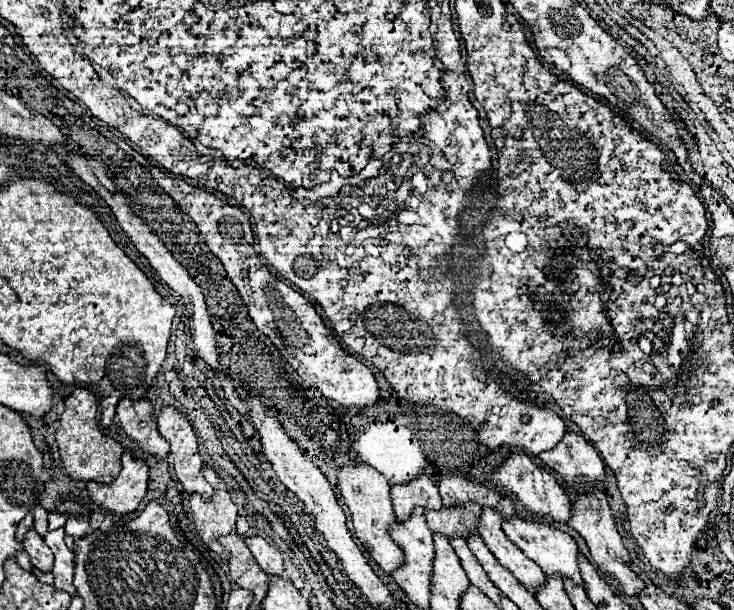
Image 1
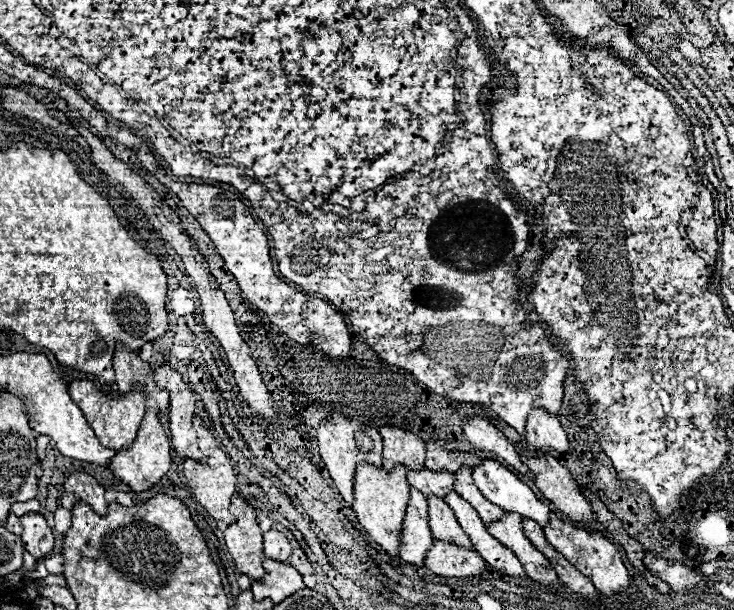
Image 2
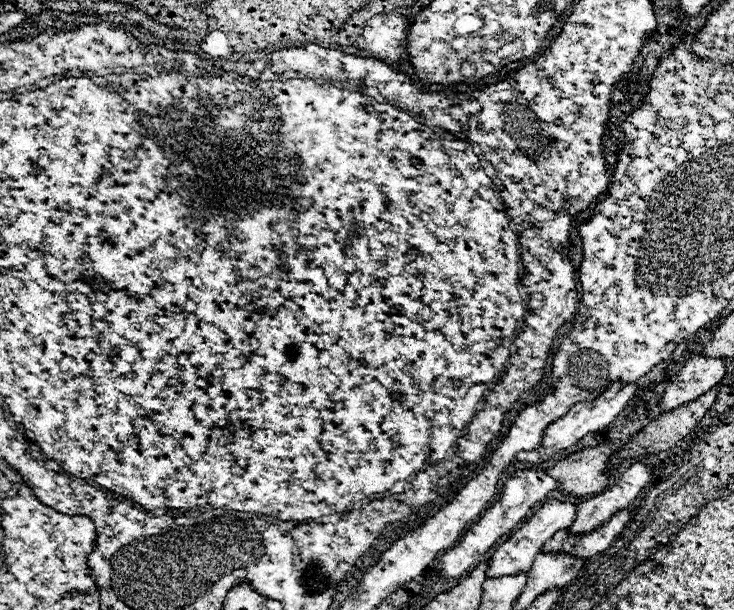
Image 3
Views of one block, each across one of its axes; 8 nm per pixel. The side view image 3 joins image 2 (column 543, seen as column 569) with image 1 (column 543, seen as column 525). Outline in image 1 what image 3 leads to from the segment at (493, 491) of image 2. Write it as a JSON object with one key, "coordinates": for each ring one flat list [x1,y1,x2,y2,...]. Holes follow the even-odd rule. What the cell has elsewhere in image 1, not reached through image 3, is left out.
{"coordinates":[[514,514,512,520,504,520,502,530,526,556,530,556,530,560,534,560,544,570,544,574,558,576,558,578,570,578,574,584,586,588,586,584,580,576,580,568,578,568,578,554,580,554,578,546,574,542,574,538,570,538,566,532,540,524,540,522,534,522,534,520,518,518,518,514]]}

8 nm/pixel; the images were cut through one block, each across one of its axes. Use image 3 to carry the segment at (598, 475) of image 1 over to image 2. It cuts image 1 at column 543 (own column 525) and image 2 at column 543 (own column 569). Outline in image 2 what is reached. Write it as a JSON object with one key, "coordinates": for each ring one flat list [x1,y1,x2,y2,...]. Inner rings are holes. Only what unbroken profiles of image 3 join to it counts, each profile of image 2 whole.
{"coordinates":[[534,410,526,422,526,440,534,448,552,448,560,454,570,450,566,432,560,426,560,420,544,410]]}

